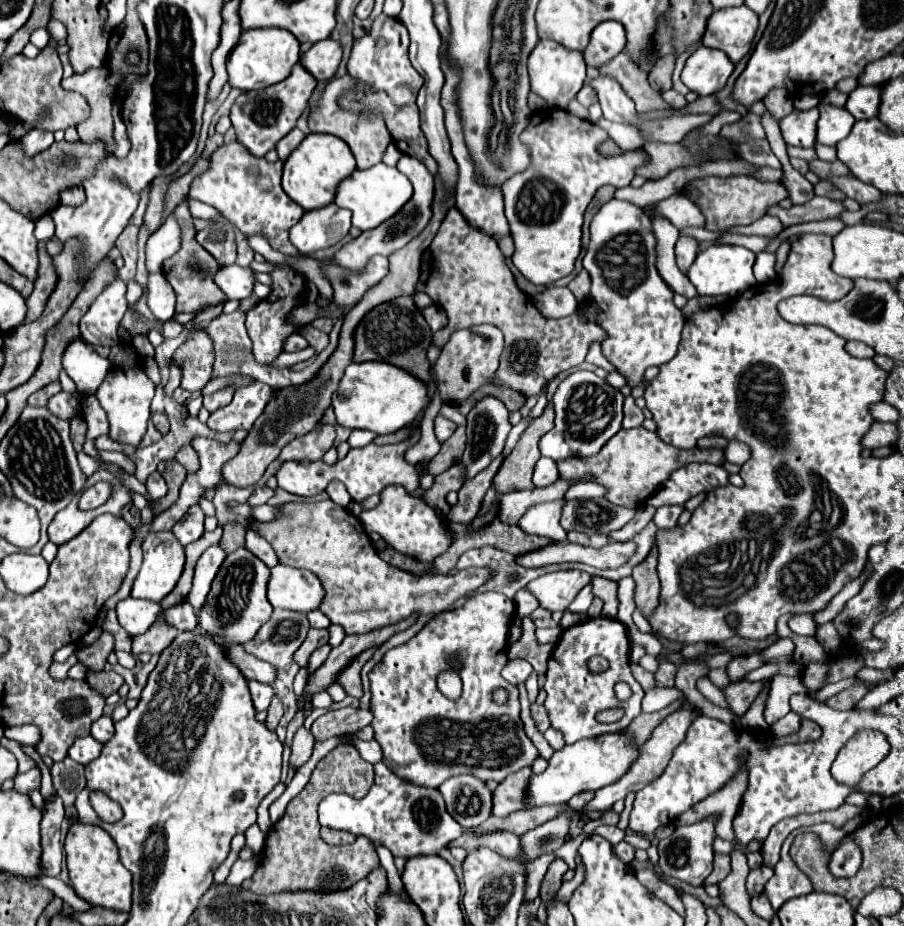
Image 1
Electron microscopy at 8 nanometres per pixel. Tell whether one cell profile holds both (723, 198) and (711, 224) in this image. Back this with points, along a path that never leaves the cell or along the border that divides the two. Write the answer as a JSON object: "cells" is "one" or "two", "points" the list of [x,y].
{"cells":"one","points":[[712,210]]}

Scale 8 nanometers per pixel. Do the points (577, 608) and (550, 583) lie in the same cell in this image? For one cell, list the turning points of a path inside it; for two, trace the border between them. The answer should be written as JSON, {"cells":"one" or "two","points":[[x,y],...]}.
{"cells":"two","points":[[566,611],[566,608],[580,593],[580,590],[591,583]]}

